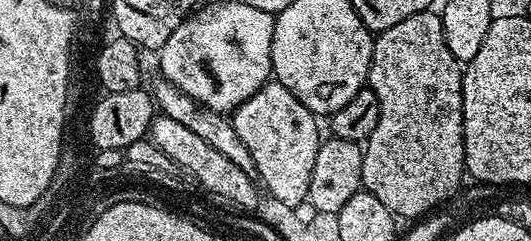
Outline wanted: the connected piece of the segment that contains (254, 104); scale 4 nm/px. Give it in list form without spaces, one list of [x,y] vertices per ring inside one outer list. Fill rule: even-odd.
[[[269,80],[247,101],[239,104],[231,114],[231,121],[239,139],[247,146],[257,169],[260,185],[282,204],[302,205],[309,197],[311,168],[315,168],[315,156],[323,141],[317,131],[318,115],[307,107],[283,84]]]

